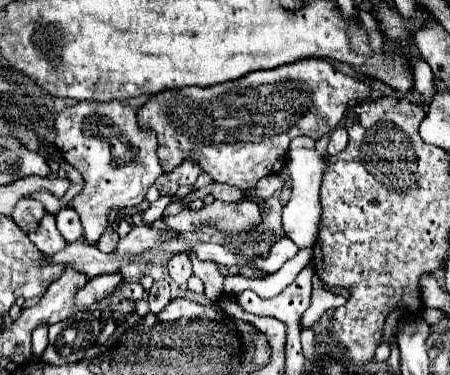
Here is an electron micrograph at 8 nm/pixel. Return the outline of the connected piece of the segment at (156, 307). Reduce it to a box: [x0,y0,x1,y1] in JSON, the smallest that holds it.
[149,280,171,312]

